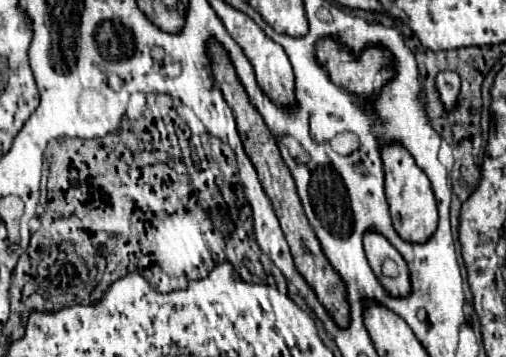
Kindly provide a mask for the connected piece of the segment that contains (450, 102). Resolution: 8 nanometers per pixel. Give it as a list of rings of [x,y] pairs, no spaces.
[[[443,70],[437,74],[437,90],[439,90],[439,96],[445,104],[445,108],[453,108],[455,102],[457,102],[457,96],[459,96],[459,74],[457,72],[451,72],[451,70]]]

